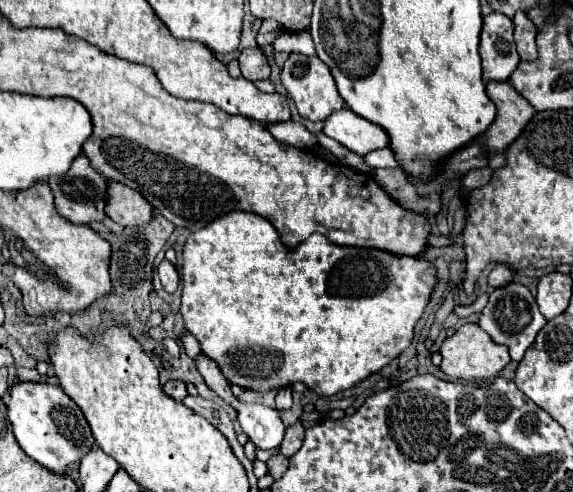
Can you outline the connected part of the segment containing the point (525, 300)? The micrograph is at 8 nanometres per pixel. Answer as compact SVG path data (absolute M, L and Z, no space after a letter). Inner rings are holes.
M508 283L508 285L498 287L490 293L490 299L480 313L478 325L492 337L494 343L508 347L512 361L522 361L524 351L534 343L538 331L546 325L546 319L538 311L536 299L532 297L532 293L524 285Z

